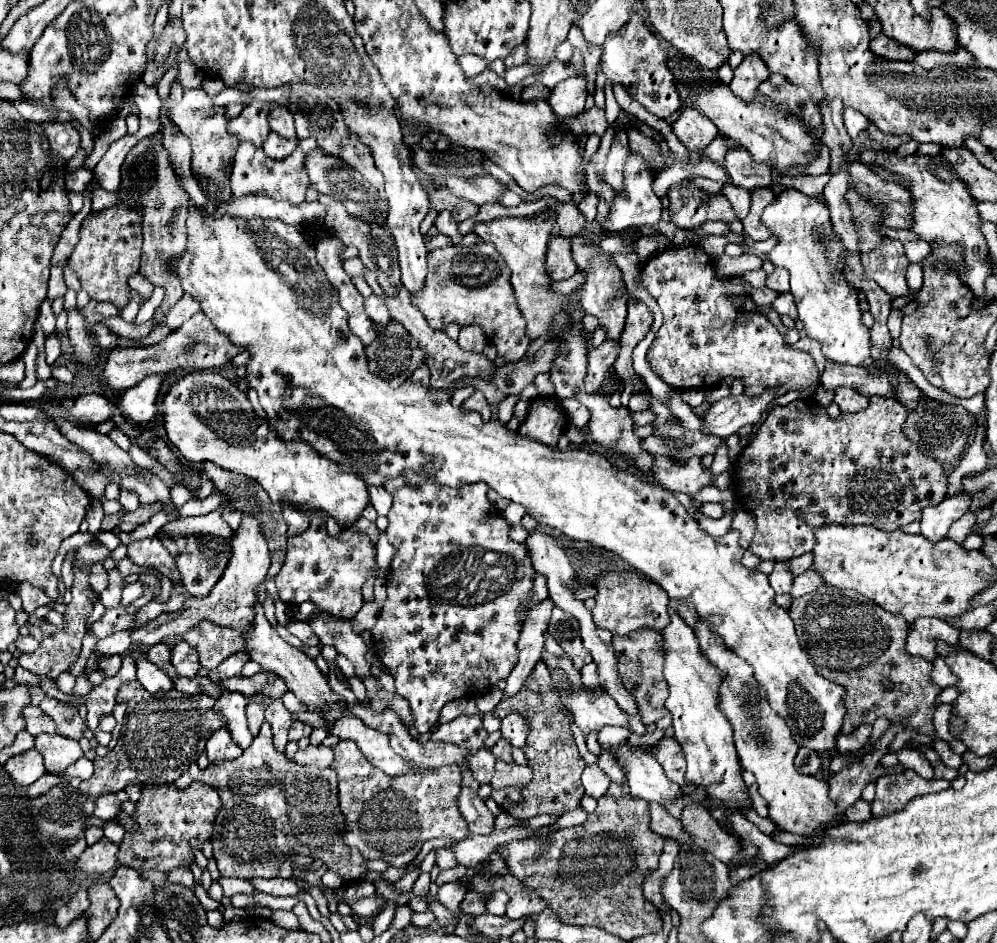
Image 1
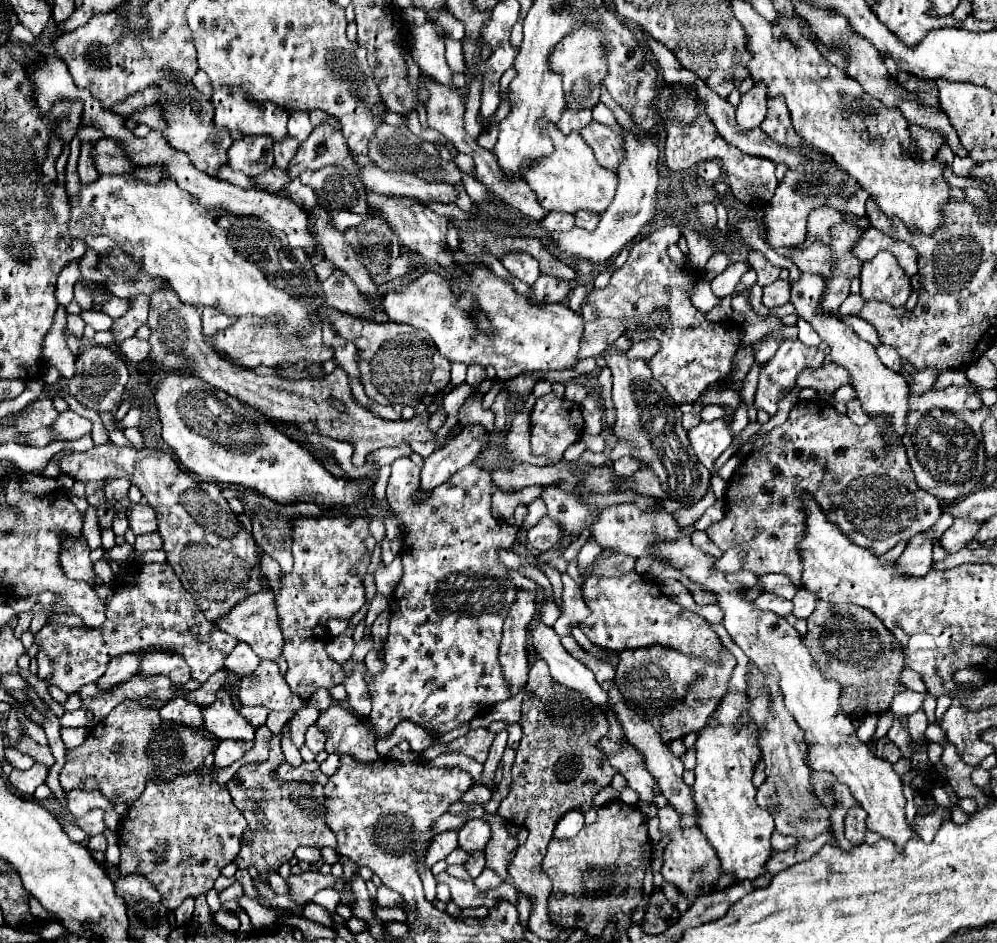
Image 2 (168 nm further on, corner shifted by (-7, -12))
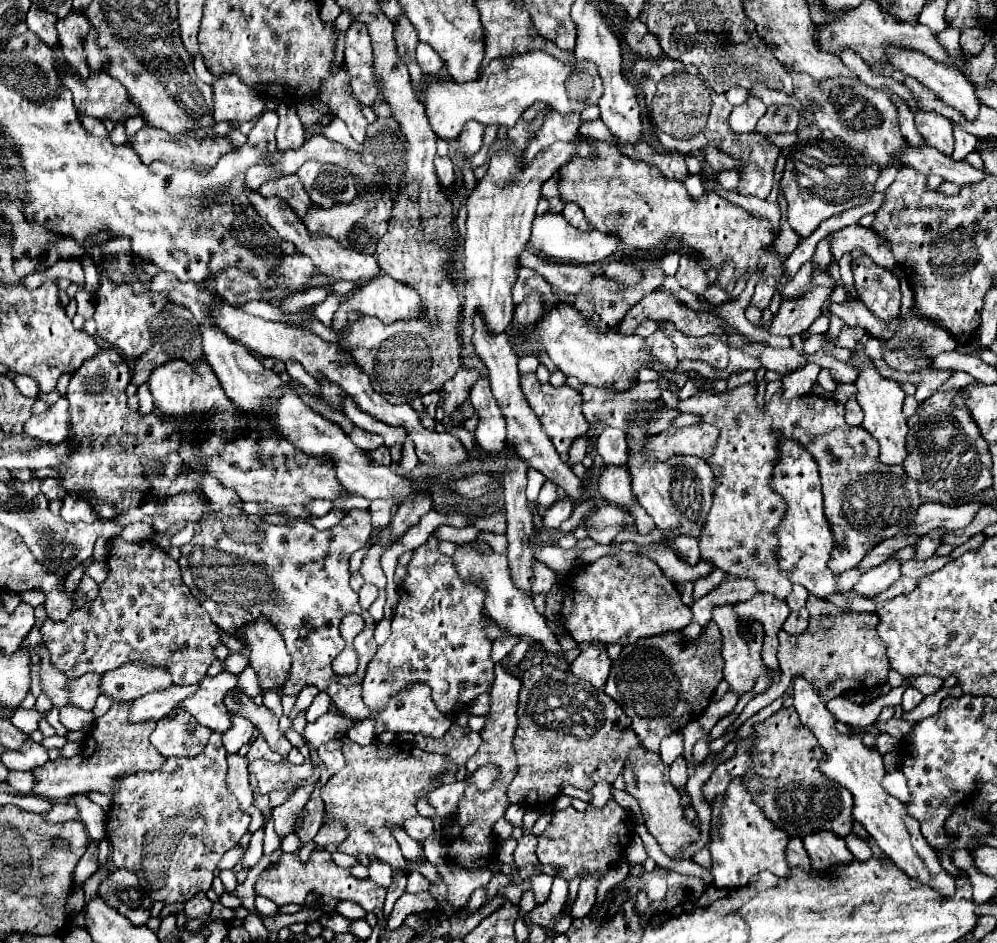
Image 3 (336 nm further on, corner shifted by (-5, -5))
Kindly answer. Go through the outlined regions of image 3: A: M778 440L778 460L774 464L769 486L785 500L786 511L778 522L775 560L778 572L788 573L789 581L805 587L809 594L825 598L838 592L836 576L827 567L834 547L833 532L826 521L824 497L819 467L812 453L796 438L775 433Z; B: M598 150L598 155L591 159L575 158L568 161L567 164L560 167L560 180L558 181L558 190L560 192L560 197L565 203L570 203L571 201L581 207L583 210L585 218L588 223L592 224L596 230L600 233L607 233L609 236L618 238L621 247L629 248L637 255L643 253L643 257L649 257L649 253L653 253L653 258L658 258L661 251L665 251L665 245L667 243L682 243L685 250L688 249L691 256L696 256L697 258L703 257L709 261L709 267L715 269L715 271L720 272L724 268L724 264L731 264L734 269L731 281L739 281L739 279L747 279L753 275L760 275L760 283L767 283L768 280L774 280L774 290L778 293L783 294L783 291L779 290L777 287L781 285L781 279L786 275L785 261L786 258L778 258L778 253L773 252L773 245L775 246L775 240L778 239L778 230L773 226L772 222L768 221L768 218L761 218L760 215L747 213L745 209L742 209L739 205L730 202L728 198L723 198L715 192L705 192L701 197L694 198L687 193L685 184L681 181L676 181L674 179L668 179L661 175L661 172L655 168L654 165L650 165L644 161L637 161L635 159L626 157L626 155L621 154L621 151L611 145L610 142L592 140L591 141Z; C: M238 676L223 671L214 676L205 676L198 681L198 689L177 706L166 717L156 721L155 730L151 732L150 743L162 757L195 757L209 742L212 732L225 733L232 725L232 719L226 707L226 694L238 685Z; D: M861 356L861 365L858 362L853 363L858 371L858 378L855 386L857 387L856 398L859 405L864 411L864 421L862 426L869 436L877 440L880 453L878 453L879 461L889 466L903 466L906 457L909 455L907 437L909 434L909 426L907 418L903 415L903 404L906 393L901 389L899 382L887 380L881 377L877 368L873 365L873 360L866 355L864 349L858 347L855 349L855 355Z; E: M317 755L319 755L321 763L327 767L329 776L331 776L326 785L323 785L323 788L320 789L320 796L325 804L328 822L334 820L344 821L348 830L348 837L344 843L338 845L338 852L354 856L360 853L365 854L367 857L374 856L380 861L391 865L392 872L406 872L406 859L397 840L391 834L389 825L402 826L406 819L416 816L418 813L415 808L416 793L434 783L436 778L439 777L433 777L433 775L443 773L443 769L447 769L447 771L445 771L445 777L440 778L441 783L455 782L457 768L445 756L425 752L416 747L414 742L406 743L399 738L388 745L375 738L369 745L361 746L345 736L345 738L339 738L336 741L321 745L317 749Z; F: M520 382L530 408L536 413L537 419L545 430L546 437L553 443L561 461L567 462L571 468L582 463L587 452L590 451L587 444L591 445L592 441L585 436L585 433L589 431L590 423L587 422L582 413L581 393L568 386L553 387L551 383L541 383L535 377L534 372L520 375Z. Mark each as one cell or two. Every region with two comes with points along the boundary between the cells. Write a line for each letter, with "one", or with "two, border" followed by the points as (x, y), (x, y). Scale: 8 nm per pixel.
A: one
B: one
C: two, border (166, 716), (171, 718), (184, 711), (198, 723), (212, 731)
D: one
E: two, border (342, 738), (340, 741), (340, 751), (344, 763), (331, 777)
F: two, border (584, 436), (579, 437), (570, 446), (568, 459), (565, 461)

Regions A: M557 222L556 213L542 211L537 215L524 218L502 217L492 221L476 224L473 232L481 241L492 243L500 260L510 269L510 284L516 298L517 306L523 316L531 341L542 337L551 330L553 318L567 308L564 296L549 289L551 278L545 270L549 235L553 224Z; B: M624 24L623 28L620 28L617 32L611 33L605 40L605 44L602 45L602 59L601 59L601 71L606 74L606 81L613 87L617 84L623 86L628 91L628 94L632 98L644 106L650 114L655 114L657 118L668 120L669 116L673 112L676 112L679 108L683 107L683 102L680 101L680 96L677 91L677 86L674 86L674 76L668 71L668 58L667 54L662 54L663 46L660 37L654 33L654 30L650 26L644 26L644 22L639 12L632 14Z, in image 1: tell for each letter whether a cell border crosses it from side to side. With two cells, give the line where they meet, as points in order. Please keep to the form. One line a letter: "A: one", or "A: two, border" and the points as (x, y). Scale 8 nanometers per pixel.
A: one
B: one

